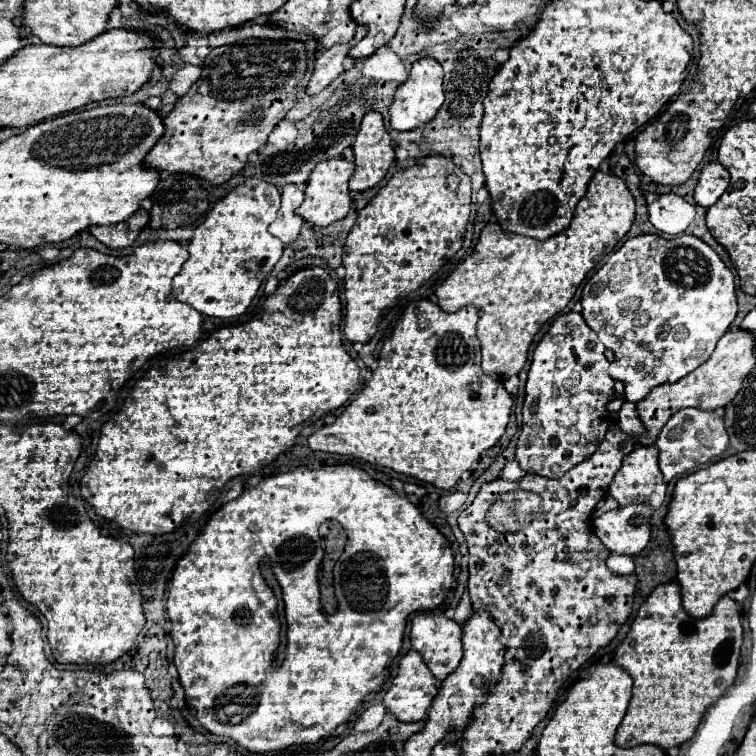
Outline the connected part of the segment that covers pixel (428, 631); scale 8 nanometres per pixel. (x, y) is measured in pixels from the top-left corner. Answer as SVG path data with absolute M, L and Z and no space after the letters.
M417 614L411 620L411 646L427 662L431 674L443 682L463 656L461 626L443 614Z

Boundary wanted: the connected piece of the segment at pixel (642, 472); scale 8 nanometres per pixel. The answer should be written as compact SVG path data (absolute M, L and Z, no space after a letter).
M637 444L635 450L623 458L623 466L607 490L619 506L645 502L649 508L657 510L663 504L667 484L663 482L657 458L659 450L655 446L641 444Z

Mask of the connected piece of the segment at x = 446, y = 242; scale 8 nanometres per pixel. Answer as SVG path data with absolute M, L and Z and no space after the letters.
M435 154L435 156L427 156L427 158L419 160L417 164L409 166L409 168L405 168L405 170L399 170L399 172L377 192L377 196L359 212L359 216L357 216L357 220L355 220L355 224L353 224L353 228L351 228L351 232L347 234L345 246L343 246L343 266L345 266L345 270L347 270L345 280L343 280L343 284L345 284L345 300L347 300L347 304L345 304L345 326L343 326L343 332L345 332L345 336L347 336L349 342L363 342L363 344L369 342L369 340L375 336L383 314L385 314L389 308L393 308L397 300L405 298L407 294L411 294L413 290L417 290L423 282L427 282L447 260L451 260L451 258L459 252L459 248L463 246L463 238L465 238L465 232L467 232L467 224L469 224L469 206L471 206L471 180L469 180L469 176L467 176L461 168L457 168L451 158L445 158L445 156Z

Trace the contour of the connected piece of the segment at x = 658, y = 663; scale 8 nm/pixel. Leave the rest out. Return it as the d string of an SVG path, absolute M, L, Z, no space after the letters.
M677 582L657 586L649 594L645 604L639 608L639 614L633 620L627 638L615 650L615 664L625 668L633 678L633 698L629 702L629 710L623 722L617 728L617 746L633 748L641 744L655 744L667 750L671 746L681 746L687 740L691 740L707 708L713 706L713 702L717 702L717 698L721 698L727 692L727 688L733 686L739 670L741 644L743 626L735 600L723 596L715 604L711 616L695 620L683 608L681 588Z

